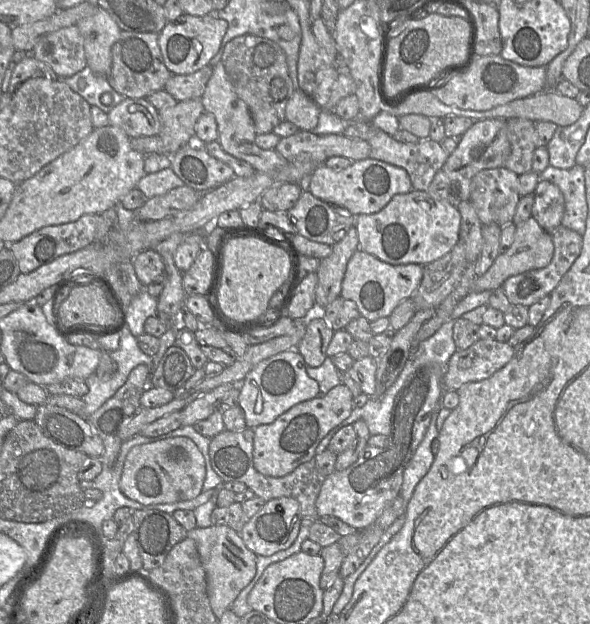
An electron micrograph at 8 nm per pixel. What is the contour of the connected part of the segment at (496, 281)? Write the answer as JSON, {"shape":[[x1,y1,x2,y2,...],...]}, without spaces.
{"shape":[[530,217,521,226,517,226,514,241,509,249,498,255,487,272,475,277,470,291,493,291,502,287,505,280,511,276,546,267,551,262,553,254,554,244,551,234,546,232,533,217]]}

